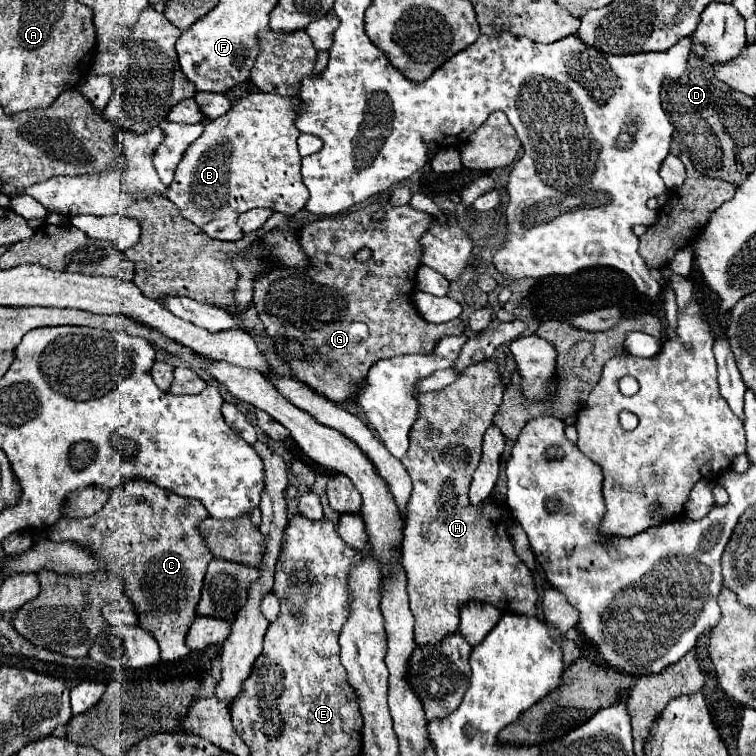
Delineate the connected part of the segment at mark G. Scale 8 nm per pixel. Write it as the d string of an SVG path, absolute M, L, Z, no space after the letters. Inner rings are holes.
M388 200L372 202L356 212L320 218L300 230L300 242L312 262L310 268L274 268L258 276L254 282L252 302L264 324L264 332L272 340L286 336L288 340L298 340L304 346L302 350L306 352L306 360L290 360L290 370L300 382L308 384L320 396L336 404L344 404L350 400L354 384L368 374L368 368L376 360L398 354L430 354L442 336L464 332L466 326L460 318L444 324L426 322L412 302L416 270L422 260L420 238L428 232L432 220L434 216L428 212L416 210L410 204L392 208ZM364 246L372 250L372 258L368 262L356 262L354 252Z

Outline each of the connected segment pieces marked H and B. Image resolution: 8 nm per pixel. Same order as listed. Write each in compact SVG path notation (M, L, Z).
M494 360L470 366L458 382L418 396L418 420L410 428L410 448L402 458L414 490L408 502L408 522L402 542L402 564L408 574L410 610L416 618L416 644L440 644L446 636L456 634L460 606L466 602L490 602L502 612L516 612L524 616L536 614L536 586L530 570L514 552L508 528L512 512L506 504L486 498L482 504L470 504L470 480L482 458L482 436L492 424L498 406L502 404L504 382L498 378L498 364Z
M250 94L234 104L224 116L208 122L202 136L186 150L182 162L176 168L174 182L168 186L166 196L178 206L180 214L196 224L204 234L216 240L240 240L242 230L236 224L236 218L252 208L269 208L273 212L282 212L294 216L306 206L308 188L302 182L298 154L298 128L294 128L294 98L280 94Z

